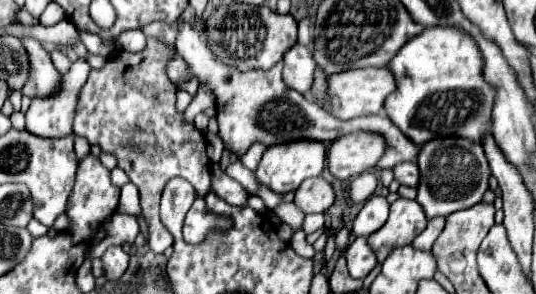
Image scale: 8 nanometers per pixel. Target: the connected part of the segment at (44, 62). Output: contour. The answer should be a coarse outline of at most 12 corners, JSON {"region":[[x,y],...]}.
{"region":[[21,39],[29,55],[23,93],[43,97],[61,83],[39,41]]}

